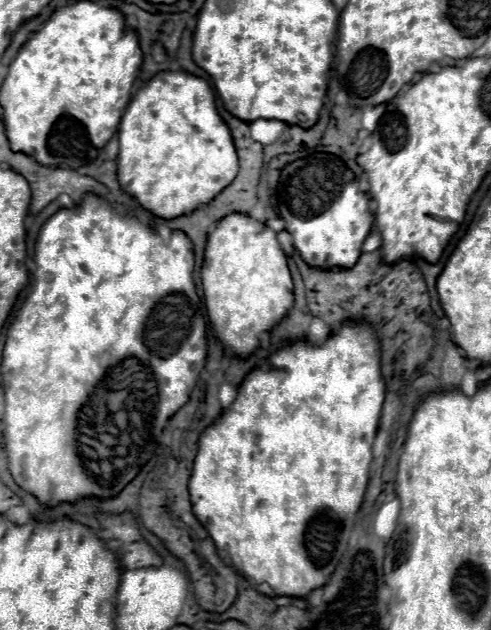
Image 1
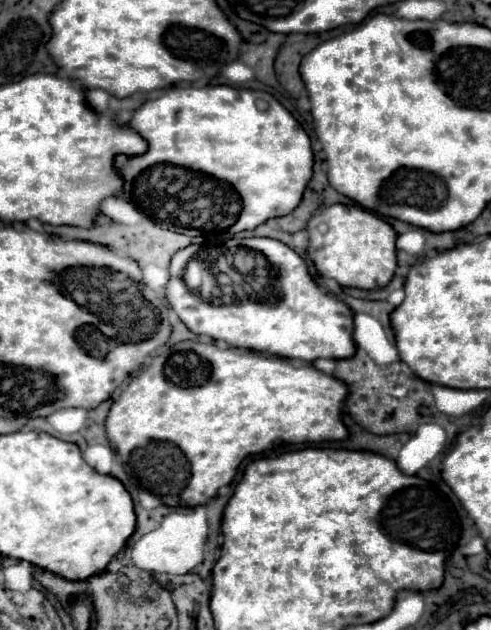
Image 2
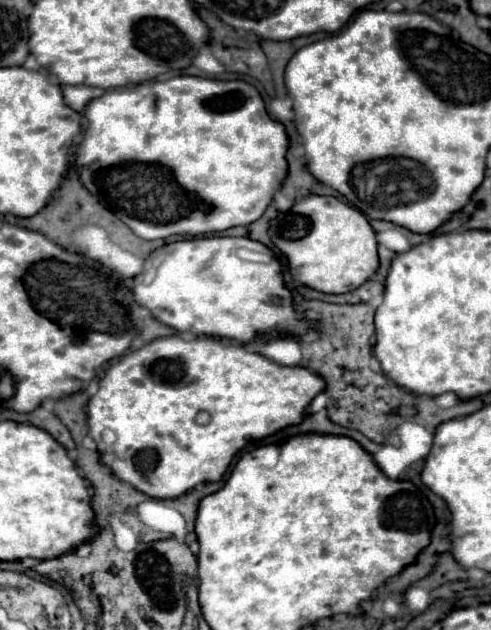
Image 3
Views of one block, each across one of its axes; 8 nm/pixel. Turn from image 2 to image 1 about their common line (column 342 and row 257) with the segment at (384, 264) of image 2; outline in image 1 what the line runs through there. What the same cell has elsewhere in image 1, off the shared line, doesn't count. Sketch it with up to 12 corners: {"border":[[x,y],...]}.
{"border":[[242,212],[200,276],[218,340],[242,358],[294,302],[276,232]]}

